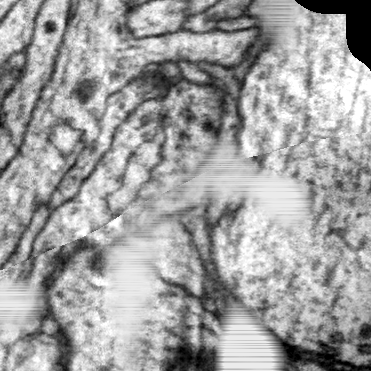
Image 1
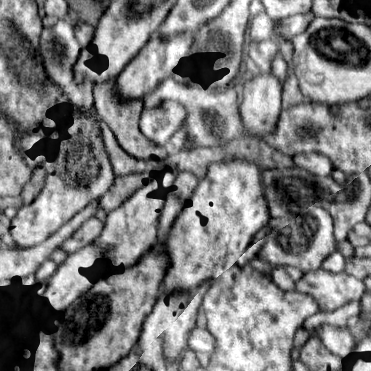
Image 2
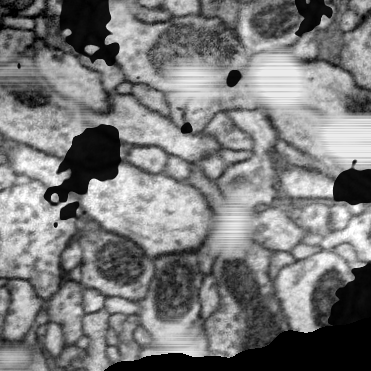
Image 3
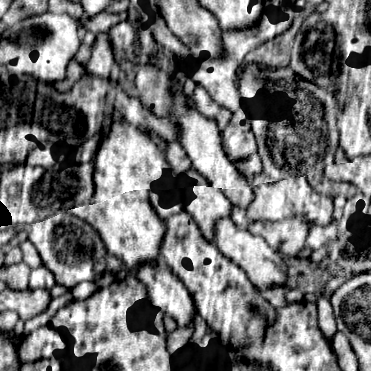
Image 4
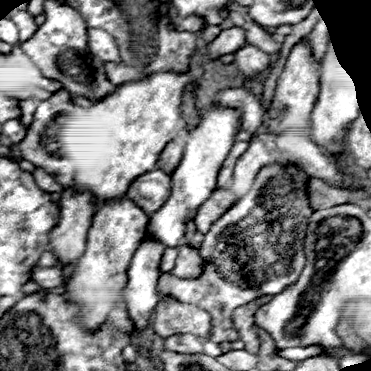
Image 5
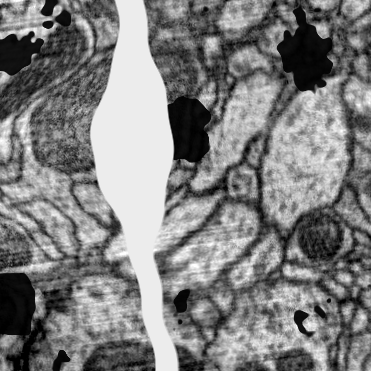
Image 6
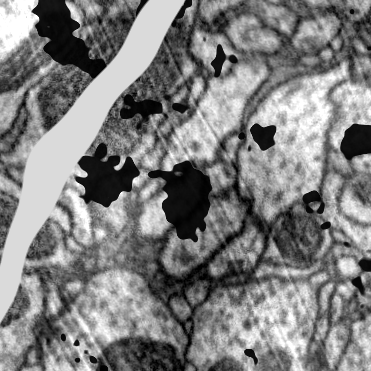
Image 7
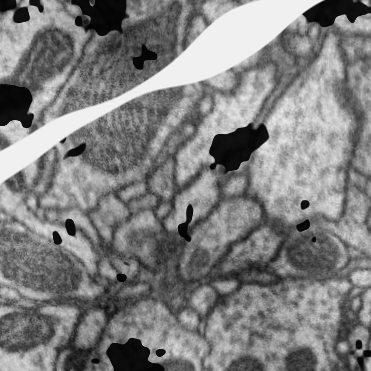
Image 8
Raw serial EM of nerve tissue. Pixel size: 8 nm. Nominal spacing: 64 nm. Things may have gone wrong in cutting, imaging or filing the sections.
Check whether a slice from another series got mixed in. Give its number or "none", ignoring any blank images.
1

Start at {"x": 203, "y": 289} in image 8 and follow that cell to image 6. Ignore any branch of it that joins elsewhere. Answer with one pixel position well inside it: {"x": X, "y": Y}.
{"x": 223, "y": 297}

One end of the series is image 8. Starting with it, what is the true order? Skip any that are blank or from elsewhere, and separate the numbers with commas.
8, 7, 6, 5, 4, 3, 2

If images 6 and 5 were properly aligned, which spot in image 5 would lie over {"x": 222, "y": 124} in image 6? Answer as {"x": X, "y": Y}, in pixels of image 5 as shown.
{"x": 212, "y": 169}

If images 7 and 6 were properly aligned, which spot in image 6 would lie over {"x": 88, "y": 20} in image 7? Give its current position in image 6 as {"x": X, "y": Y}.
{"x": 100, "y": 38}

